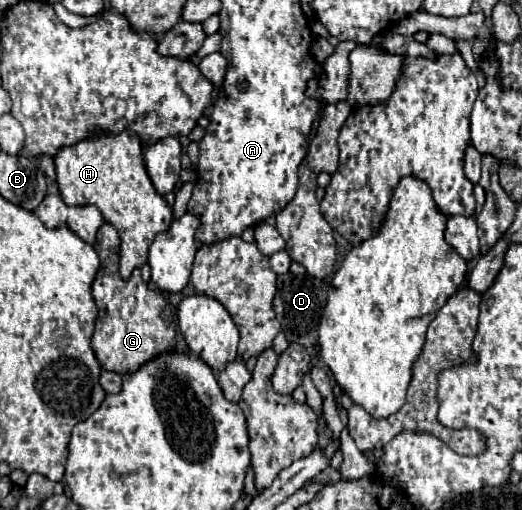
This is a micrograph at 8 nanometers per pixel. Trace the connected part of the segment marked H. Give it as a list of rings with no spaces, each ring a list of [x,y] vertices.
[[[125,129],[115,137],[99,135],[89,141],[65,147],[55,155],[57,185],[67,205],[95,205],[107,223],[115,225],[121,237],[119,271],[123,281],[133,269],[147,263],[147,251],[159,233],[165,233],[173,223],[173,209],[151,183],[143,165],[143,147],[135,131]]]

